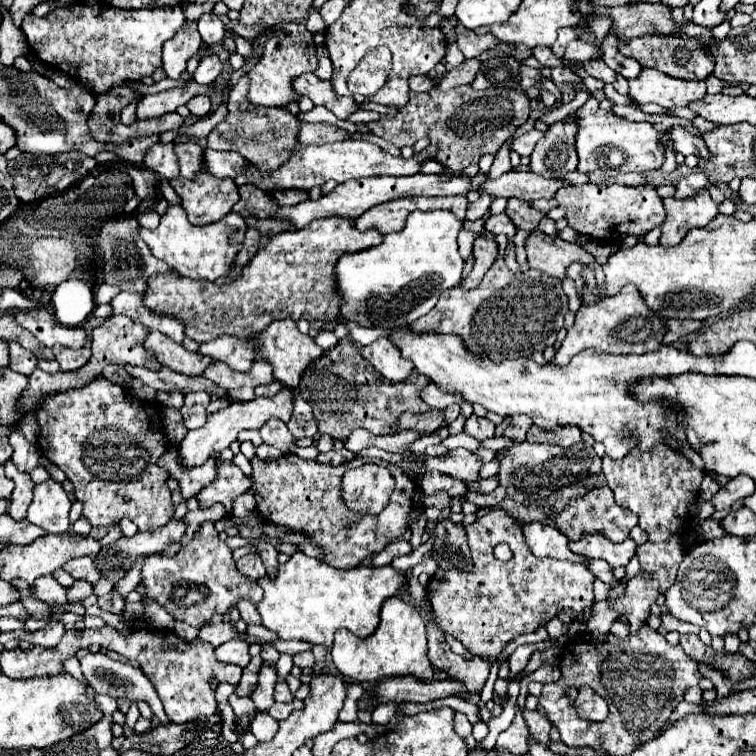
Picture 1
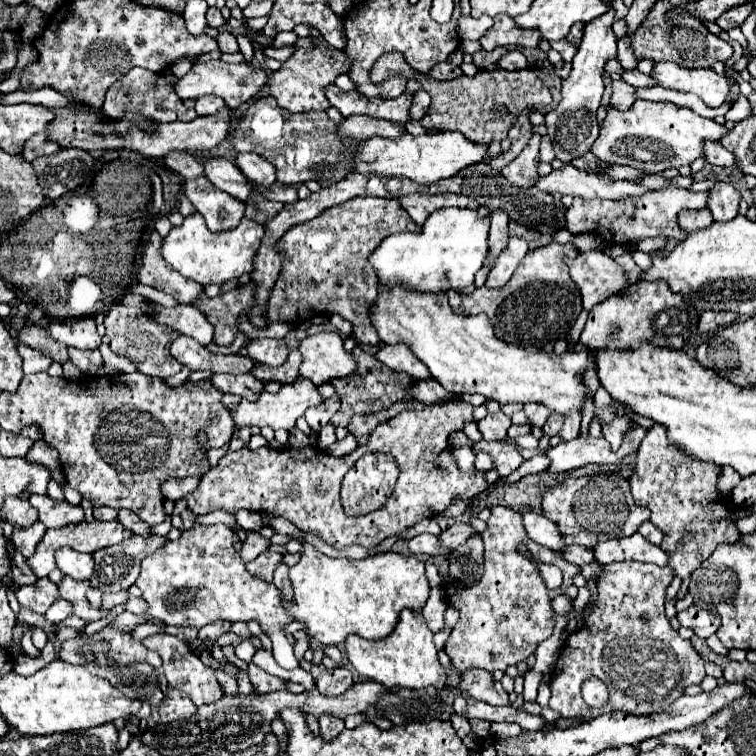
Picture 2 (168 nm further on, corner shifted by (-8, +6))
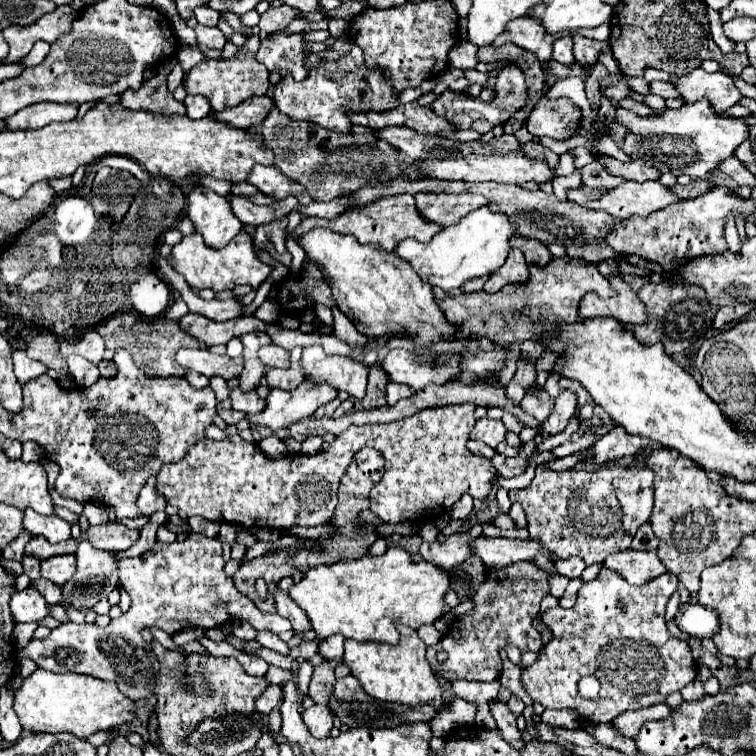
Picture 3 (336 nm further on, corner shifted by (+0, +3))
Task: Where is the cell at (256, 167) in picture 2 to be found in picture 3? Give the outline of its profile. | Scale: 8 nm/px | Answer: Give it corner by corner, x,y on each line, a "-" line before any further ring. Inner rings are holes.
256,164
248,176
248,182
254,184
260,192
274,196
278,200
282,200
286,196
296,196
300,204
312,202
312,196
308,194
308,190
304,186
300,186
298,182
288,180
276,166

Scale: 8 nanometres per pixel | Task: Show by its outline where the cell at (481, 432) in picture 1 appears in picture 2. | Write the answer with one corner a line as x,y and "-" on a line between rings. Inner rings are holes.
502,411
500,413
494,413
494,415
486,415
482,421
478,421
478,429
480,429
480,433
482,433
482,437
486,441
504,439
510,425
512,425
510,417
504,415

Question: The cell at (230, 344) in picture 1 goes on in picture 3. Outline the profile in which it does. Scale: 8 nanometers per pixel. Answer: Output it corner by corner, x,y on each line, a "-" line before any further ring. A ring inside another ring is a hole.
268,344
268,346
262,346
258,350
258,358
268,366
268,368
288,368
290,366
290,360
288,360
288,352
284,348
278,348
274,344

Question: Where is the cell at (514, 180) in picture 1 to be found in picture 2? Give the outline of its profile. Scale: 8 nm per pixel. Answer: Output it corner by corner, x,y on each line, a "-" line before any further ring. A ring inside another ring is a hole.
572,165
552,171
548,177
540,177
536,187
546,193
558,191
562,195
578,195
582,199
596,199
598,197
598,199
612,199
612,201
636,197
636,195
642,195
648,191
640,183
610,179
604,173
578,171

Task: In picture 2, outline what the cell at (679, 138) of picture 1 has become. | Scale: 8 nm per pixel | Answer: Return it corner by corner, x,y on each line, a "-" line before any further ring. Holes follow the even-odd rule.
706,141
706,161
720,167
736,167
736,157
716,141

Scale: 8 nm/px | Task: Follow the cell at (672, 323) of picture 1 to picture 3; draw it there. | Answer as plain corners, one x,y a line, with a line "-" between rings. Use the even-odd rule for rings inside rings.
748,304
736,306
736,308
722,308
718,314
715,314
711,326
719,330
722,324
728,324
728,322
734,322
734,320
740,320
746,316
750,308
752,308
752,306
748,306

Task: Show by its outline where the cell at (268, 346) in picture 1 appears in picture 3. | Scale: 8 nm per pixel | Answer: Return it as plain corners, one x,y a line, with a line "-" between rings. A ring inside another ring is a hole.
320,346
304,348
300,364
304,376
308,380
314,380
314,384
328,384
334,390
344,390
358,400
364,398
366,376
368,376
366,364
354,362
346,356
324,354

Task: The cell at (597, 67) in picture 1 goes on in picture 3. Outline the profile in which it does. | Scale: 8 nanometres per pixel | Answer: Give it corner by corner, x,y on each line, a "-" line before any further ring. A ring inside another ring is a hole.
650,82
648,88
652,94
658,94
662,98
680,98
680,94
676,92
676,88
670,82

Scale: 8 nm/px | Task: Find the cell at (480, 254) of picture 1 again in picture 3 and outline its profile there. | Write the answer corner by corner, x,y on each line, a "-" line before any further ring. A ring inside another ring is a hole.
512,248
506,256
506,262
502,268
498,268
498,272
490,274
488,282
484,284
484,292
494,294
498,292
504,284
512,284
512,282
526,282
528,280
528,266
526,260
522,256
522,252
518,248

